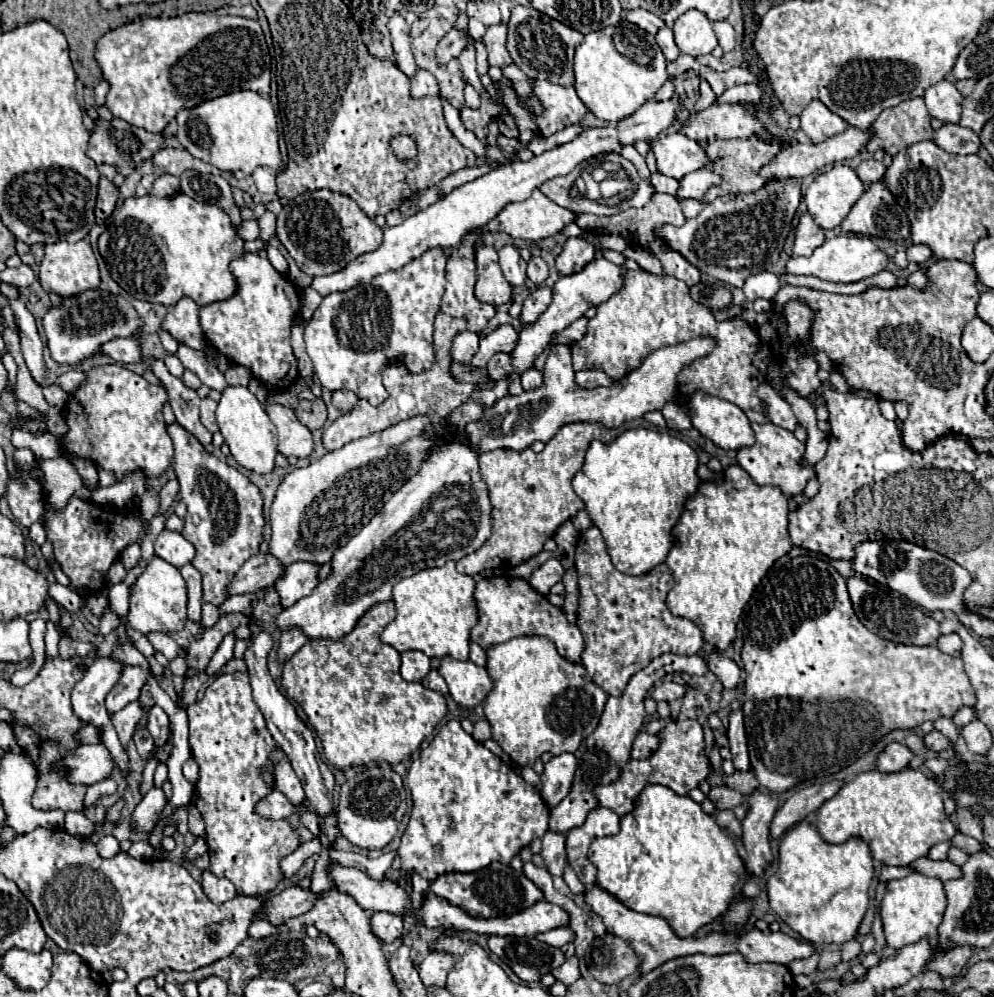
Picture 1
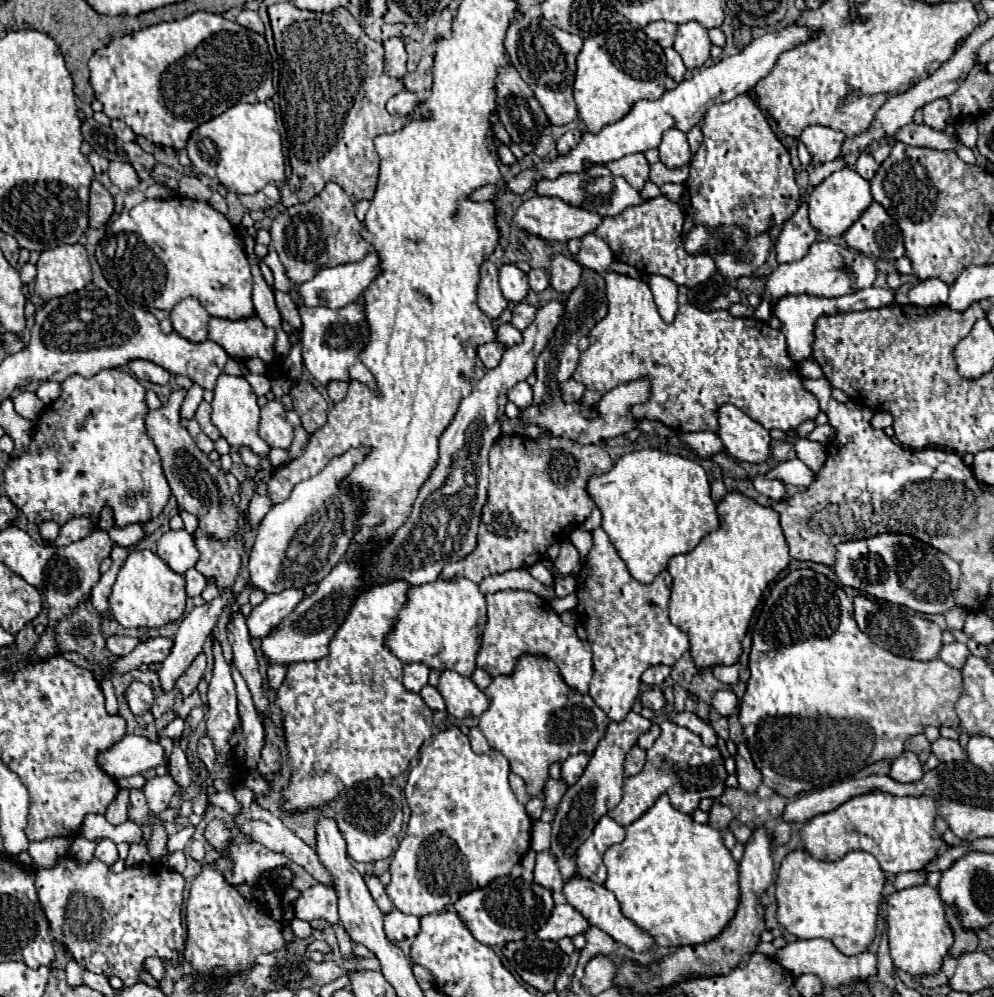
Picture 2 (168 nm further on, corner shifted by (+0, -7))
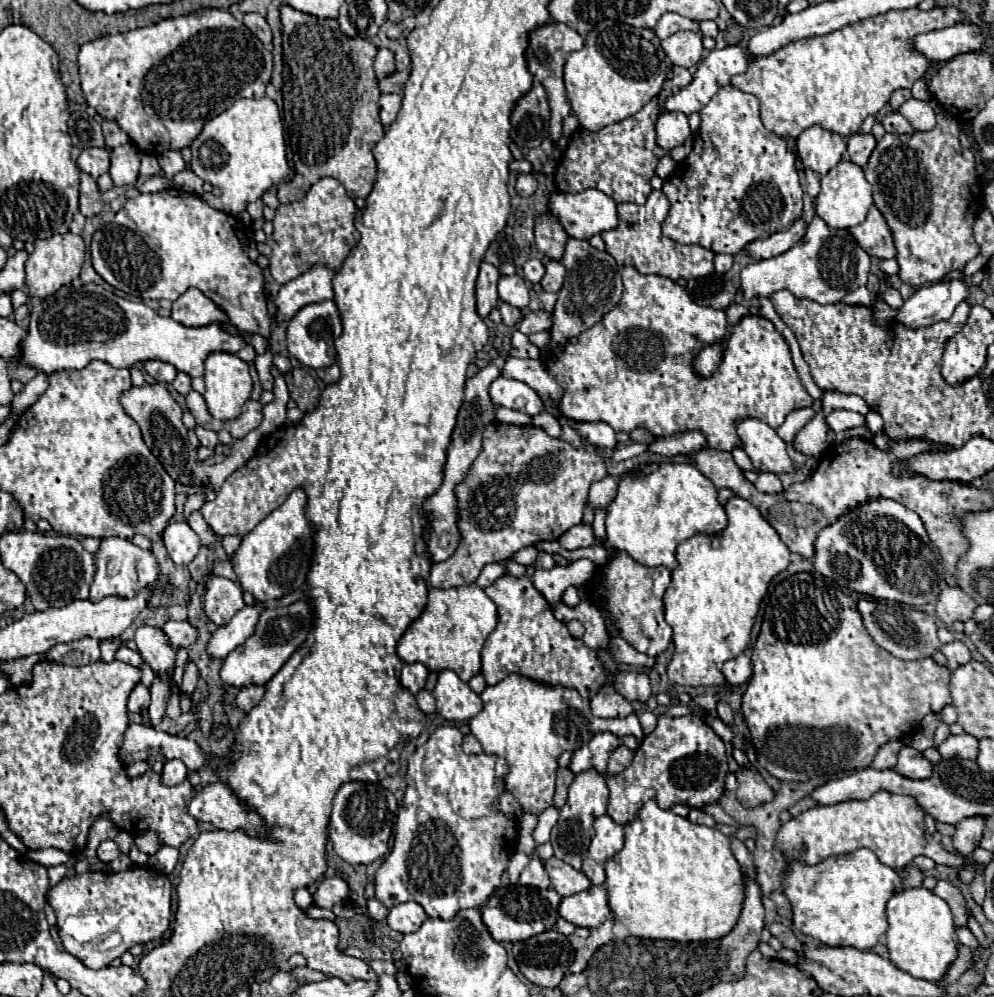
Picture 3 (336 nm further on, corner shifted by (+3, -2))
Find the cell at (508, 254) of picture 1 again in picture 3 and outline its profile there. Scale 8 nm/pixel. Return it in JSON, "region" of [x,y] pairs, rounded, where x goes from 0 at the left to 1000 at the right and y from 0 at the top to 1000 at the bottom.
{"region":[[[505,276],[501,282],[501,296],[507,304],[513,304],[521,310],[531,306],[531,288],[523,276]]]}

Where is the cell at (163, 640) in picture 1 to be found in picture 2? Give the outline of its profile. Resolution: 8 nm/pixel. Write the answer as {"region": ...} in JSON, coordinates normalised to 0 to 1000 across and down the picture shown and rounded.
{"region":[[[110,638],[108,640],[108,652],[118,656],[118,658],[128,658],[134,654],[134,650],[140,646],[140,640],[130,640],[130,638]]]}

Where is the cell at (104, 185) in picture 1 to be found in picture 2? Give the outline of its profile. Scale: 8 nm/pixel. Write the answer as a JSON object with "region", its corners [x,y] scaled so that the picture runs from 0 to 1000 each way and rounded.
{"region":[[[98,181],[92,183],[90,193],[90,227],[104,229],[114,215],[114,197]]]}

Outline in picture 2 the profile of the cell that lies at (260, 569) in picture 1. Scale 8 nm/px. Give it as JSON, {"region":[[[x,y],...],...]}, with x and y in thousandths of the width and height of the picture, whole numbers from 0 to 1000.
{"region":[[[220,596],[216,602],[206,604],[204,608],[194,610],[194,612],[182,622],[180,632],[178,632],[178,638],[176,638],[176,648],[174,648],[172,656],[162,664],[162,670],[158,672],[158,676],[160,676],[160,688],[162,688],[162,692],[164,692],[166,696],[174,692],[174,688],[178,686],[178,682],[182,680],[182,676],[184,676],[184,674],[190,670],[190,666],[202,656],[204,644],[206,644],[206,640],[214,634],[214,630],[216,630],[216,626],[218,626],[218,620],[220,620],[220,614],[222,614],[226,608],[230,608],[232,604],[234,604],[234,598],[232,598],[232,596]]]}

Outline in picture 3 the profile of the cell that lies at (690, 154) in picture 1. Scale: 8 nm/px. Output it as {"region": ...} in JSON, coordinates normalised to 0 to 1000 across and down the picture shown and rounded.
{"region":[[[664,115],[660,121],[660,135],[662,145],[672,153],[684,147],[694,137],[692,117],[690,115]]]}

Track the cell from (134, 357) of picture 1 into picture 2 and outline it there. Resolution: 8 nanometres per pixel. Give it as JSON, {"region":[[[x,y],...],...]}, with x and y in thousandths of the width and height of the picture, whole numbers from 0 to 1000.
{"region":[[[134,361],[130,363],[130,369],[134,371],[134,375],[140,379],[140,381],[152,381],[156,385],[168,385],[170,383],[170,373],[166,373],[166,369],[150,363],[150,361]]]}

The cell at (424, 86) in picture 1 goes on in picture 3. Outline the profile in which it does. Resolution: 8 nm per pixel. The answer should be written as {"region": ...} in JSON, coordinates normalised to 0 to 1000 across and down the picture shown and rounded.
{"region":[[[386,93],[382,97],[382,103],[380,103],[382,105],[382,121],[386,127],[398,119],[398,115],[402,111],[402,103],[404,103],[404,93]]]}

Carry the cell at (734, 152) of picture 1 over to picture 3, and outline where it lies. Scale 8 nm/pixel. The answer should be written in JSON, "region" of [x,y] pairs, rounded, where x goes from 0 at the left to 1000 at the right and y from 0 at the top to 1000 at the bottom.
{"region":[[[736,85],[726,87],[704,111],[704,117],[706,123],[696,153],[682,163],[680,174],[666,188],[674,200],[674,216],[670,218],[670,224],[666,224],[666,232],[682,244],[698,244],[718,254],[738,256],[765,238],[789,232],[807,216],[807,190],[799,165],[801,155],[787,137],[771,131],[765,119],[763,99]]]}

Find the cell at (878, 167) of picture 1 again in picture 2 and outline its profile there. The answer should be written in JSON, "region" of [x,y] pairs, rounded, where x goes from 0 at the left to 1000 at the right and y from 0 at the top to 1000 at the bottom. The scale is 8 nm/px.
{"region":[[[866,152],[866,156],[864,156],[862,162],[860,162],[860,171],[862,171],[870,181],[876,181],[876,179],[880,177],[882,169],[884,169],[884,164],[882,164],[880,158],[878,158],[876,154],[872,154],[872,152]]]}

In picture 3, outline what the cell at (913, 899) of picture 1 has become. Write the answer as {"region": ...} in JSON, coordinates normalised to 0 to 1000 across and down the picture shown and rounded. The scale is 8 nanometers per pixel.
{"region":[[[920,890],[895,900],[891,908],[891,918],[895,926],[891,934],[895,964],[922,982],[946,984],[952,970],[962,962],[964,956],[964,940],[954,906],[932,890]]]}

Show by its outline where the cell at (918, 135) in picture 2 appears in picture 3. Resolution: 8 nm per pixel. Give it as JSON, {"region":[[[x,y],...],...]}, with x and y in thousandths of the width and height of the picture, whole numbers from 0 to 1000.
{"region":[[[893,113],[893,115],[889,117],[887,125],[889,125],[889,129],[891,129],[893,133],[901,133],[901,135],[909,135],[909,133],[918,135],[918,133],[922,131],[922,129],[915,125],[915,121],[913,121],[911,117],[907,117],[905,113]]]}

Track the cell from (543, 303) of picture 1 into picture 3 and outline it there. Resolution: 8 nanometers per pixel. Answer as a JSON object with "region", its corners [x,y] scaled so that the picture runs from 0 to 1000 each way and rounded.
{"region":[[[503,304],[503,314],[505,314],[505,322],[511,326],[511,328],[517,328],[525,322],[525,312],[521,308],[515,308],[511,304]]]}

